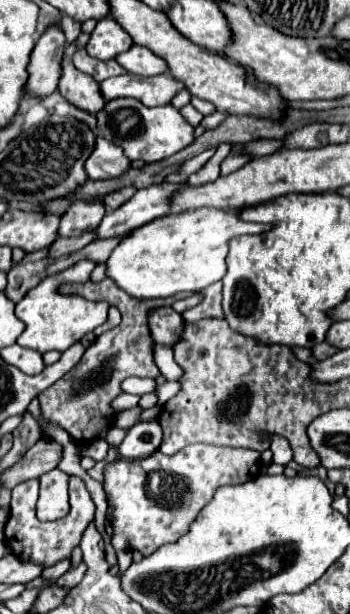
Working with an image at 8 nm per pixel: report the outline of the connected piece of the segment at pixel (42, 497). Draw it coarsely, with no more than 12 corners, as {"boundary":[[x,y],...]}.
{"boundary":[[60,468],[40,476],[36,515],[41,521],[64,518],[68,478]]}

